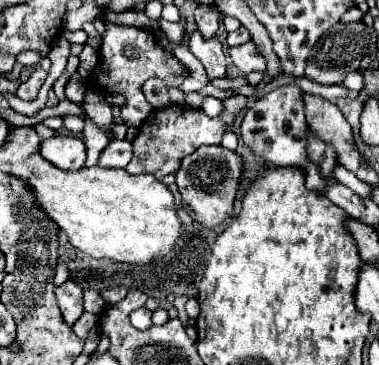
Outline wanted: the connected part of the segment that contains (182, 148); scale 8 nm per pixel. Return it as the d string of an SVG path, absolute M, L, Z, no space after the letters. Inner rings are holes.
M229 96L225 98L225 112L219 118L207 118L203 110L193 110L189 106L167 106L165 110L153 110L149 120L139 128L139 134L133 140L133 160L125 168L129 174L153 174L161 180L165 174L177 172L181 160L193 154L203 144L221 144L225 126L231 124L233 116L247 106L247 96Z

